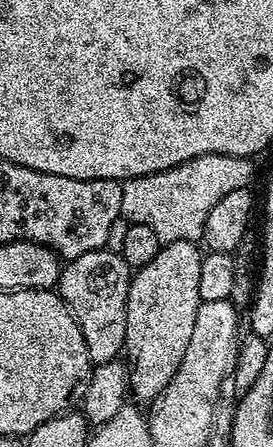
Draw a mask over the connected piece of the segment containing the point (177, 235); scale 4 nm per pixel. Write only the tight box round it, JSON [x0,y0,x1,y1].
[121,154,253,244]

